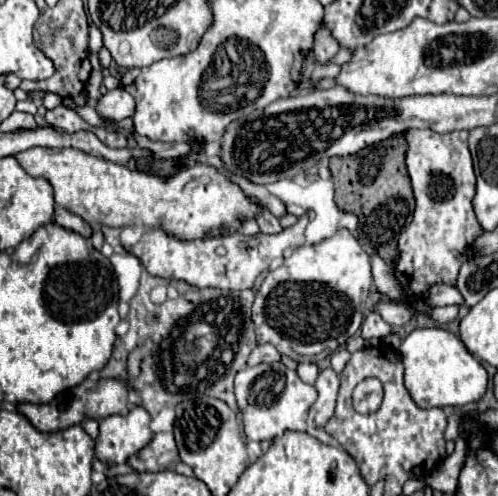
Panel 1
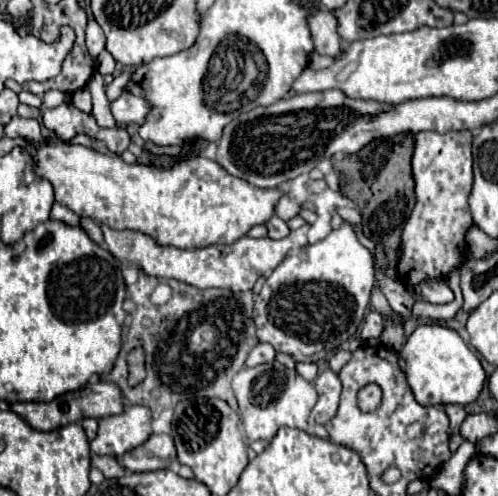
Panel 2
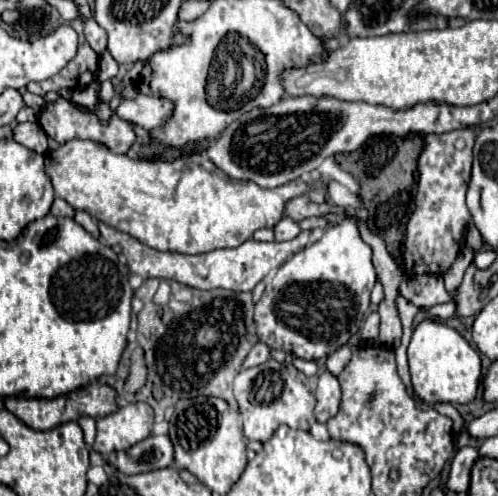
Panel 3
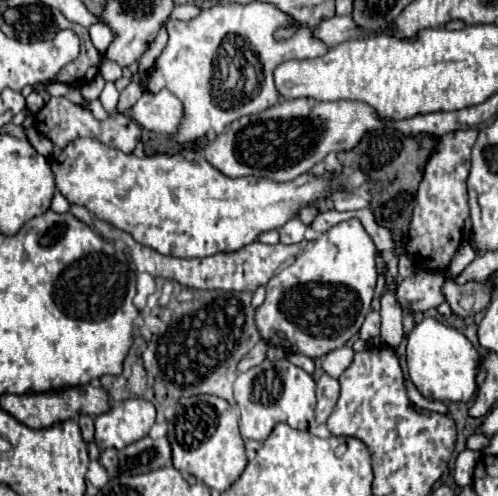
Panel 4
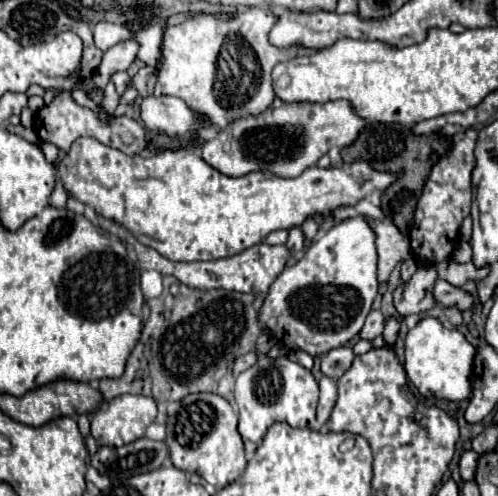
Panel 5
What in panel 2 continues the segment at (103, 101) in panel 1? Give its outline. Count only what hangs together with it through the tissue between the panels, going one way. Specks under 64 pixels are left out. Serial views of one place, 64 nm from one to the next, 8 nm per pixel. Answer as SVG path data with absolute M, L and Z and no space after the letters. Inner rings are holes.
M122 92L120 98L116 98L114 102L110 102L110 110L112 110L112 116L116 118L116 122L120 126L126 126L130 122L142 124L146 112L150 110L150 106L146 104L144 98L134 96L130 92Z

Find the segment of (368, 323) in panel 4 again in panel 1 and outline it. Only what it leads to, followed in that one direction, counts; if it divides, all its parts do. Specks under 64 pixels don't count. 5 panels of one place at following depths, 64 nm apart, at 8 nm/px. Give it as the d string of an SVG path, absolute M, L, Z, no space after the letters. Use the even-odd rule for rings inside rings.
M370 312L362 322L360 334L366 340L370 340L370 338L386 338L388 334L392 334L392 326L386 324L378 312Z

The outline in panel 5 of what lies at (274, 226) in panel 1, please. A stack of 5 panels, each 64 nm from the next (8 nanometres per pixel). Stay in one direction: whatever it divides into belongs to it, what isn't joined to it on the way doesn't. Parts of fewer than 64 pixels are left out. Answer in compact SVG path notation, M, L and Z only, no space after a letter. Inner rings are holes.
M292 226L292 228L288 228L288 240L286 240L286 246L294 252L294 254L298 254L302 248L304 248L304 232L302 232L302 228L300 226Z

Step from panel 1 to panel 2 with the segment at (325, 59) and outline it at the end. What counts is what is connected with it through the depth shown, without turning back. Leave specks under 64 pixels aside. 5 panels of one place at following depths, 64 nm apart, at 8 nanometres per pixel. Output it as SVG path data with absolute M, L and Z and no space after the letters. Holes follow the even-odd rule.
M320 8L318 14L310 18L310 30L314 38L314 50L322 56L336 56L340 54L340 36L336 32L336 18L326 10Z

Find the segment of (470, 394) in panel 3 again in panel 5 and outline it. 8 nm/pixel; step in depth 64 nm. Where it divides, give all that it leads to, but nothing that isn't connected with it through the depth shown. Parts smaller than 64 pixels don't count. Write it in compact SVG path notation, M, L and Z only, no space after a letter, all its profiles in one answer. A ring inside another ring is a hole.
M436 318L420 320L406 336L406 360L404 370L410 382L416 386L418 394L424 398L436 400L466 400L472 394L472 362L474 362L474 346L466 340L460 330L444 328Z

